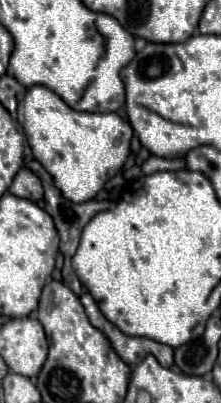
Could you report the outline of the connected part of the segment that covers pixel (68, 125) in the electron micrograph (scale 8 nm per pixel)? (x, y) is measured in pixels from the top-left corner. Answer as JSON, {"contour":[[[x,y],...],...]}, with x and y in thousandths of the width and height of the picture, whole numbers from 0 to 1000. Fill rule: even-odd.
{"contour":[[[140,213],[104,248],[122,333],[149,387],[240,437],[249,467],[321,501],[394,501],[502,447],[593,382],[602,323],[538,283],[412,283],[312,268],[258,233],[204,213]]]}

